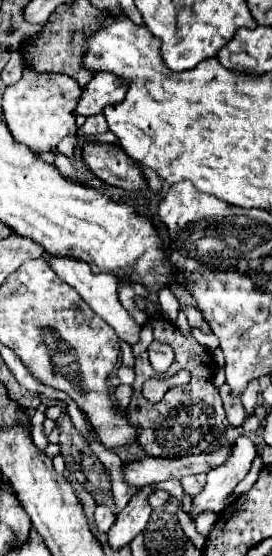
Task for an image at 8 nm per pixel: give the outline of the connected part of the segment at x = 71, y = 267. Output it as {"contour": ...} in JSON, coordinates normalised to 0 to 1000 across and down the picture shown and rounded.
{"contour":[[[173,459],[165,462],[180,469],[180,480],[202,484],[202,491],[239,502],[239,509],[254,509],[261,516],[283,520],[283,527],[298,531],[298,538],[386,577],[401,581],[423,599],[460,610],[467,617],[504,617],[511,613],[511,595],[518,595],[518,585],[504,585],[489,577],[489,570],[445,552],[438,538],[430,538],[430,502],[415,491],[342,491],[327,477],[313,477],[313,469],[283,469],[276,462],[195,462],[195,459]]]}

